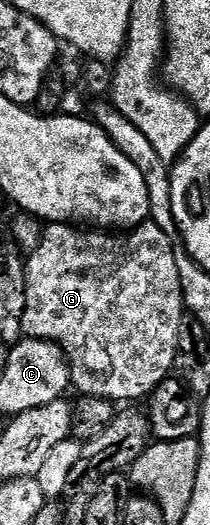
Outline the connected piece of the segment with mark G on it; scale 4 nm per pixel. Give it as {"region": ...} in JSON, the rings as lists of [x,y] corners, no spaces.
{"region":[[[146,220],[141,223],[140,226],[134,226],[128,232],[98,232],[93,228],[78,228],[73,224],[58,225],[49,224],[44,227],[41,235],[41,243],[35,249],[33,254],[28,255],[25,263],[25,283],[27,284],[27,308],[23,312],[23,320],[21,321],[21,332],[25,338],[37,338],[41,342],[54,342],[56,346],[59,346],[66,356],[66,359],[74,371],[85,370],[85,374],[89,377],[89,388],[87,388],[90,395],[97,395],[100,398],[105,398],[107,401],[114,404],[137,404],[142,400],[148,399],[152,395],[153,391],[160,386],[164,378],[170,377],[173,370],[173,361],[177,355],[177,341],[179,340],[179,324],[183,320],[183,316],[187,313],[185,308],[185,301],[183,300],[183,292],[181,291],[181,285],[179,284],[179,267],[175,265],[175,252],[173,251],[175,242],[174,239],[167,236],[167,232],[163,232],[163,228],[159,228],[151,220]]]}

